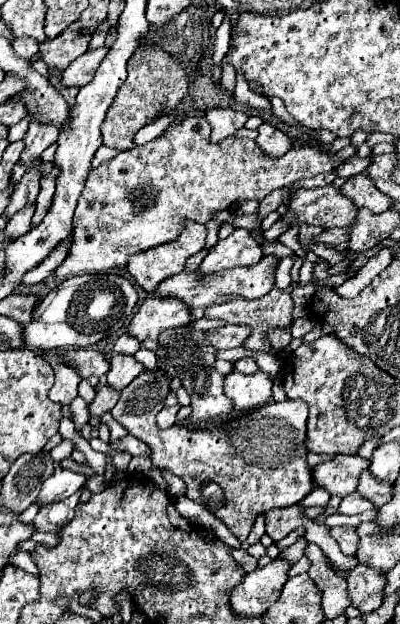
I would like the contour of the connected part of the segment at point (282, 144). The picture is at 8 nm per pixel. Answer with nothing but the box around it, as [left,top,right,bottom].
[255,123,291,157]

